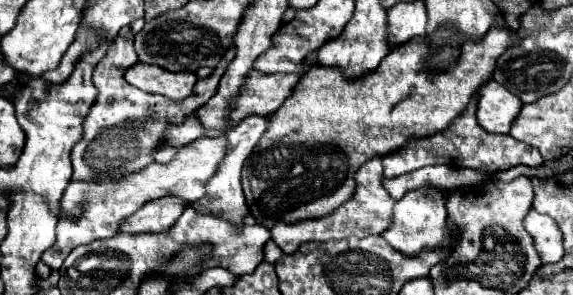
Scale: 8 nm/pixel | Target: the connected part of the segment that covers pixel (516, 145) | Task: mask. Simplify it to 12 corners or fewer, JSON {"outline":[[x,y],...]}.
{"outline":[[476,98],[442,132],[382,158],[384,176],[430,164],[538,168],[540,152],[476,124]]}

